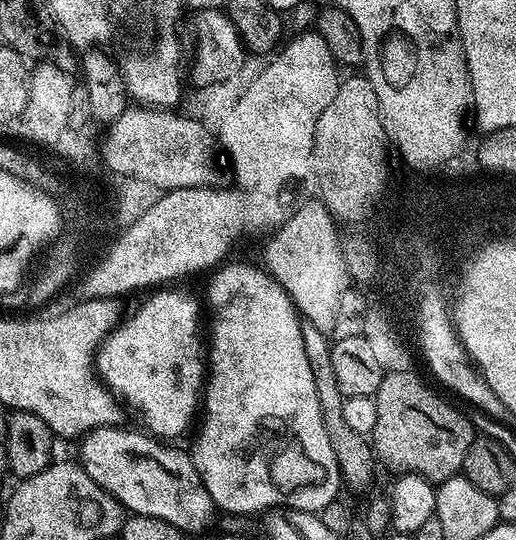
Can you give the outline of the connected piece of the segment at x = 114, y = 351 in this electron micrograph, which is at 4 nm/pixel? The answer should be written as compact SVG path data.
M167 289L146 294L149 296L142 301L141 308L125 320L122 318L100 340L95 351L95 371L100 382L122 404L125 402L127 406L141 411L140 426L148 434L161 441L177 441L173 439L179 438L188 429L203 399L203 388L207 382L207 347L204 342L201 344L201 327L197 324L201 319L201 307L196 297L185 291L163 290Z

